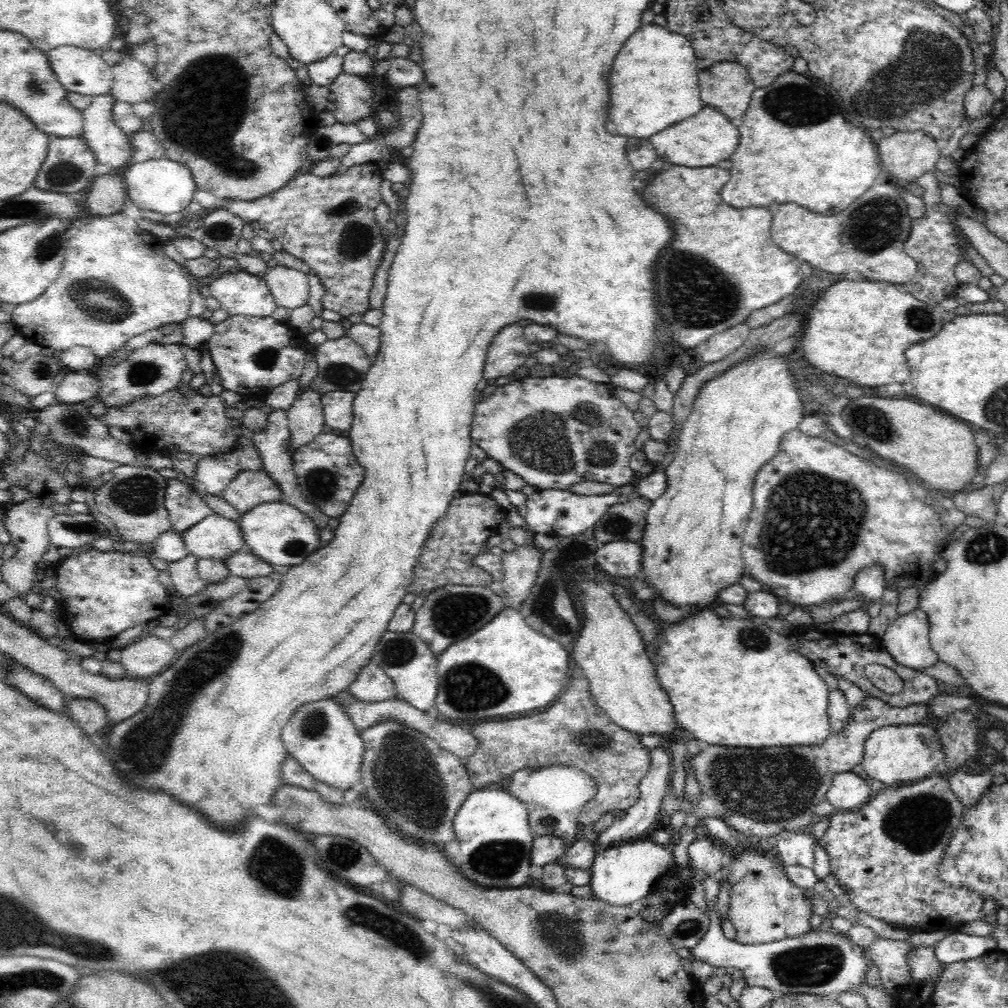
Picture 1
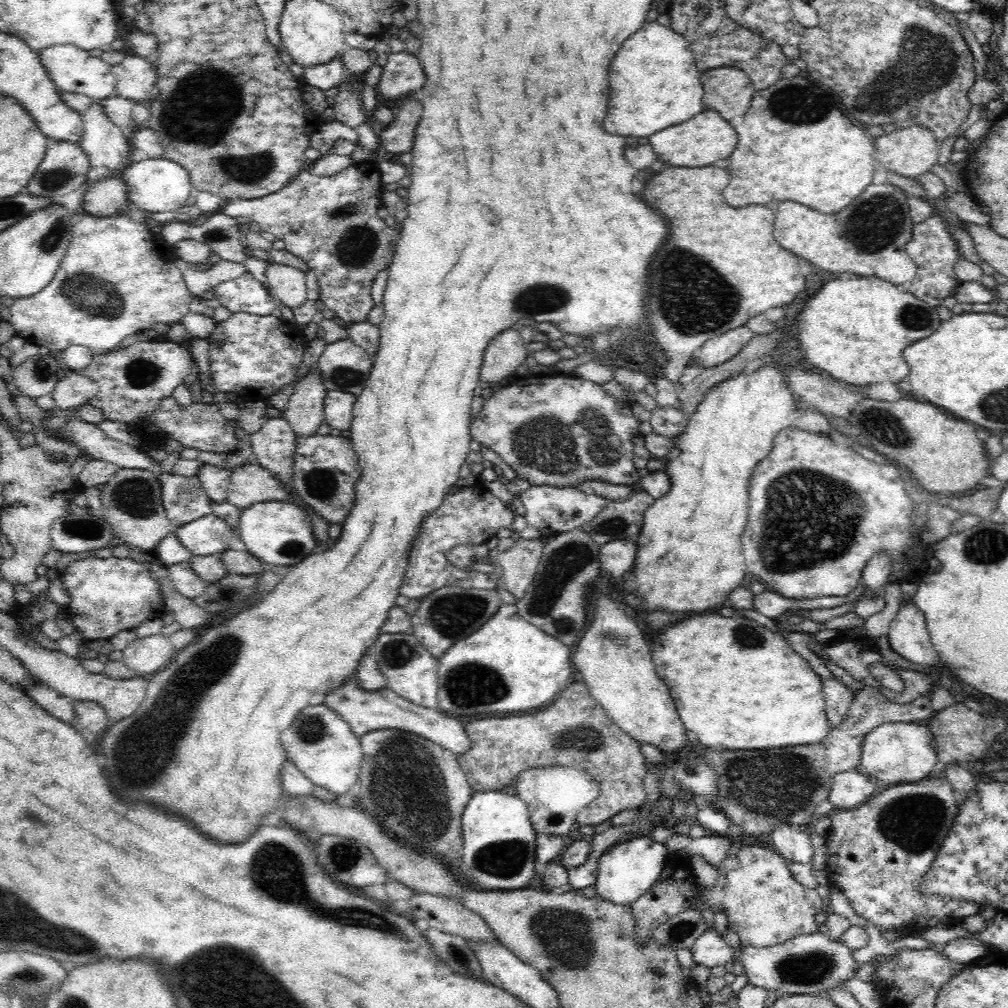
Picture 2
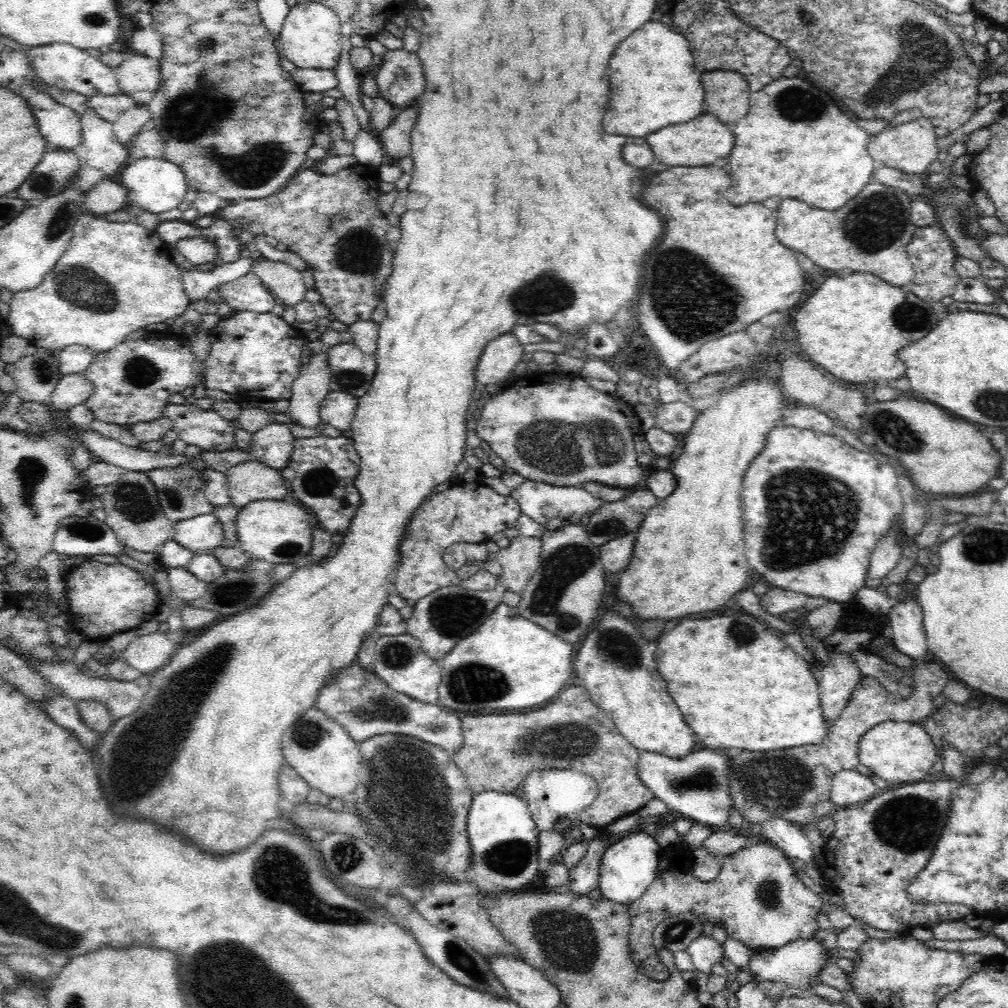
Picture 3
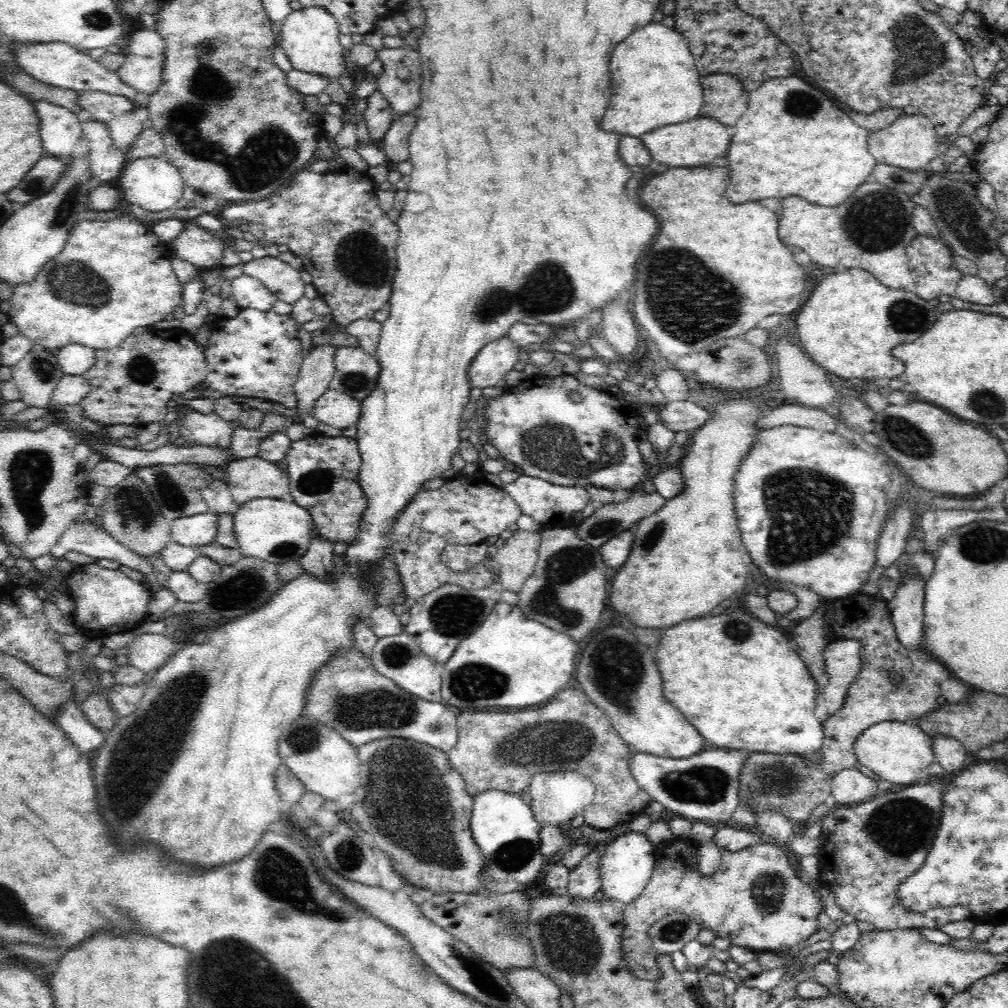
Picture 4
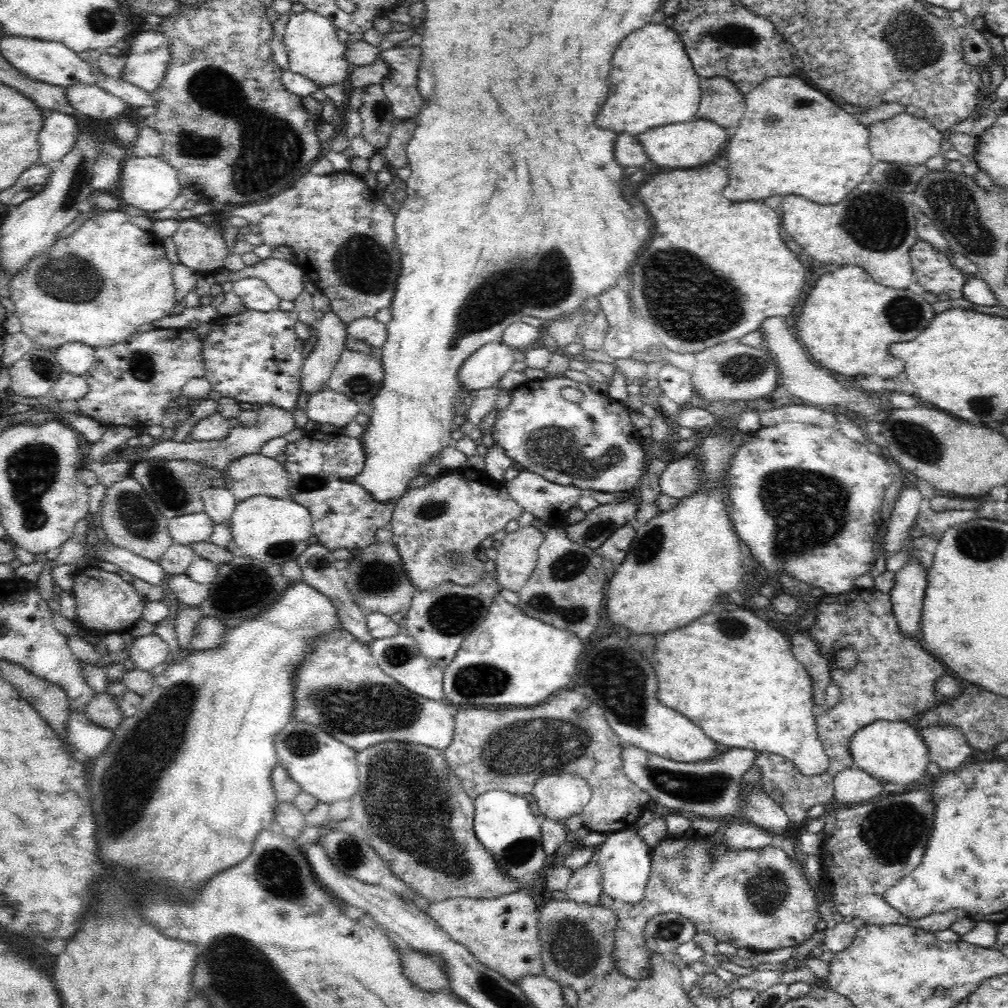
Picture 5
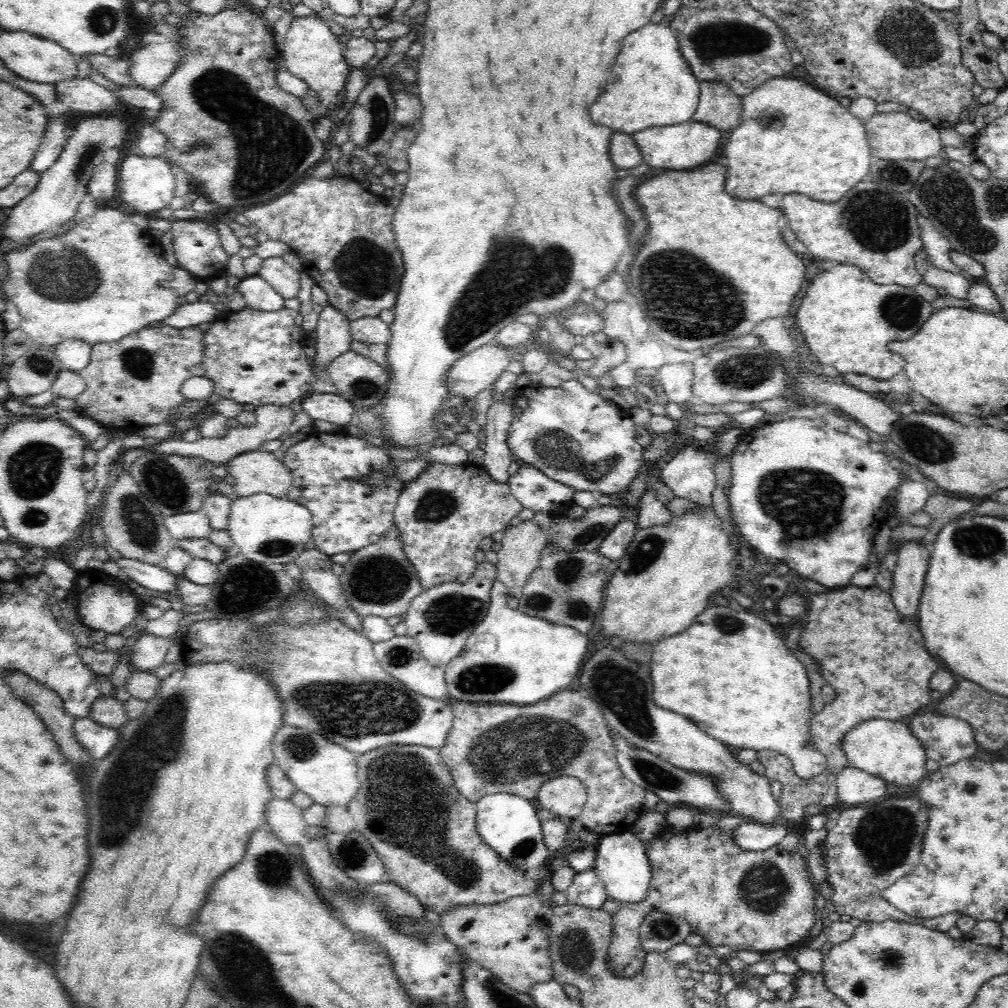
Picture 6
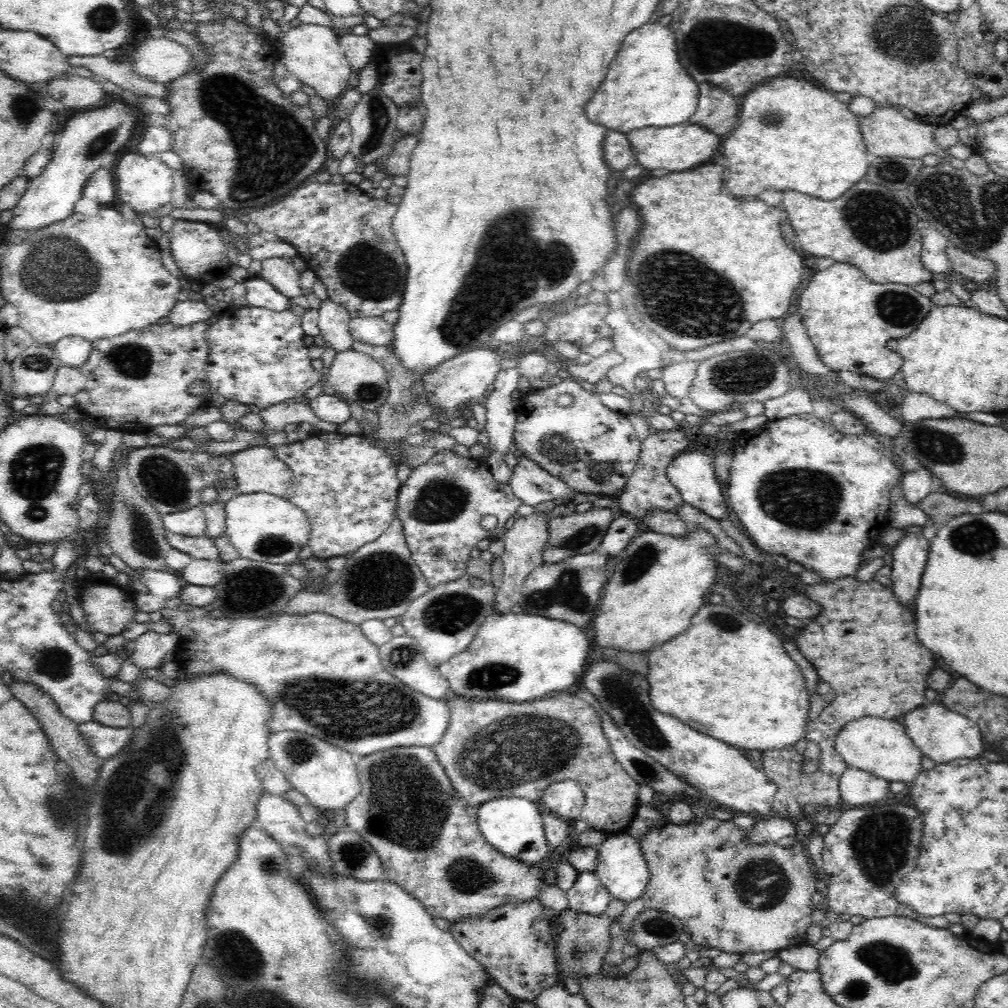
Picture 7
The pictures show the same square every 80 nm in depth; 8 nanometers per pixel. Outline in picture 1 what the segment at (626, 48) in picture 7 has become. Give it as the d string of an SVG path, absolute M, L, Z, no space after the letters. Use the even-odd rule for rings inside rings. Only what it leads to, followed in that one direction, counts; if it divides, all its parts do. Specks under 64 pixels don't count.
M656 21L641 26L640 32L630 36L626 46L614 60L614 68L608 78L608 132L630 138L650 138L660 130L700 112L704 104L700 96L700 69L696 60L691 42L681 34L668 31Z

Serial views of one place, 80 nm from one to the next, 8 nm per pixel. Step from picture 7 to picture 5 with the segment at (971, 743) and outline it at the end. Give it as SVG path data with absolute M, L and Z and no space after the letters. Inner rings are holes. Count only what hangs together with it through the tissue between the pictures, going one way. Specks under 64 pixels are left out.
M940 725L916 727L927 743L930 760L936 762L940 770L956 771L970 760L972 747L960 729Z

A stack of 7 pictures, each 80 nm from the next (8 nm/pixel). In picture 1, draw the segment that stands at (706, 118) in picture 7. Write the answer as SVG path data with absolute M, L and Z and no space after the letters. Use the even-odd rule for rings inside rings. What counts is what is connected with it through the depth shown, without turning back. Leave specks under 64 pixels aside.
M722 61L699 71L701 100L718 108L729 119L740 120L756 89L748 70L730 61Z

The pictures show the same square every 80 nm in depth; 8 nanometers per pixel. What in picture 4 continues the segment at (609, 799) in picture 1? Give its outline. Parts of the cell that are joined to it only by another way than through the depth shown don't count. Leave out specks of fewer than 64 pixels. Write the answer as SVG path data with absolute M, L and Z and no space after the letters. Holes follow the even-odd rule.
M576 684L562 689L541 706L542 708L526 712L458 711L458 742L447 753L453 769L464 777L468 793L475 797L492 789L512 794L520 792L518 795L526 796L526 788L533 774L572 771L586 776L596 787L592 804L583 812L586 824L594 829L606 830L618 824L628 824L643 813L652 798L632 777L630 758L635 752L617 734L601 708L596 707Z

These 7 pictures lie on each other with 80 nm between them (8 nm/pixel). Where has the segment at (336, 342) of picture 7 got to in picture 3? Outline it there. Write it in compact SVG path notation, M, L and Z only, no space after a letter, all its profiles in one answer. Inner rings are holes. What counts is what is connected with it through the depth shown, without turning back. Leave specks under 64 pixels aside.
M327 348L310 358L309 363L294 380L289 398L291 422L304 428L317 428L321 422L320 402L331 391L332 371L328 367Z

